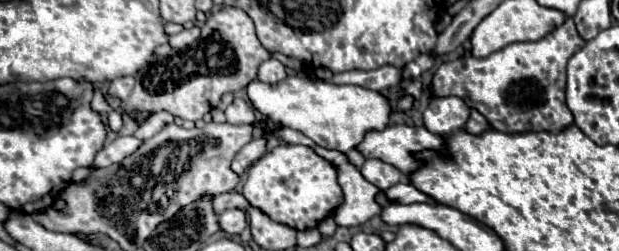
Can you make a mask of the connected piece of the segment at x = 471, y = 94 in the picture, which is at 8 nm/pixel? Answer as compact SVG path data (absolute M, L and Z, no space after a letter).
M565 19L561 27L555 27L539 41L511 43L483 59L461 57L441 63L433 75L433 91L437 97L461 97L501 133L559 133L573 123L565 103L565 67L583 45L585 41L579 37L573 19Z

